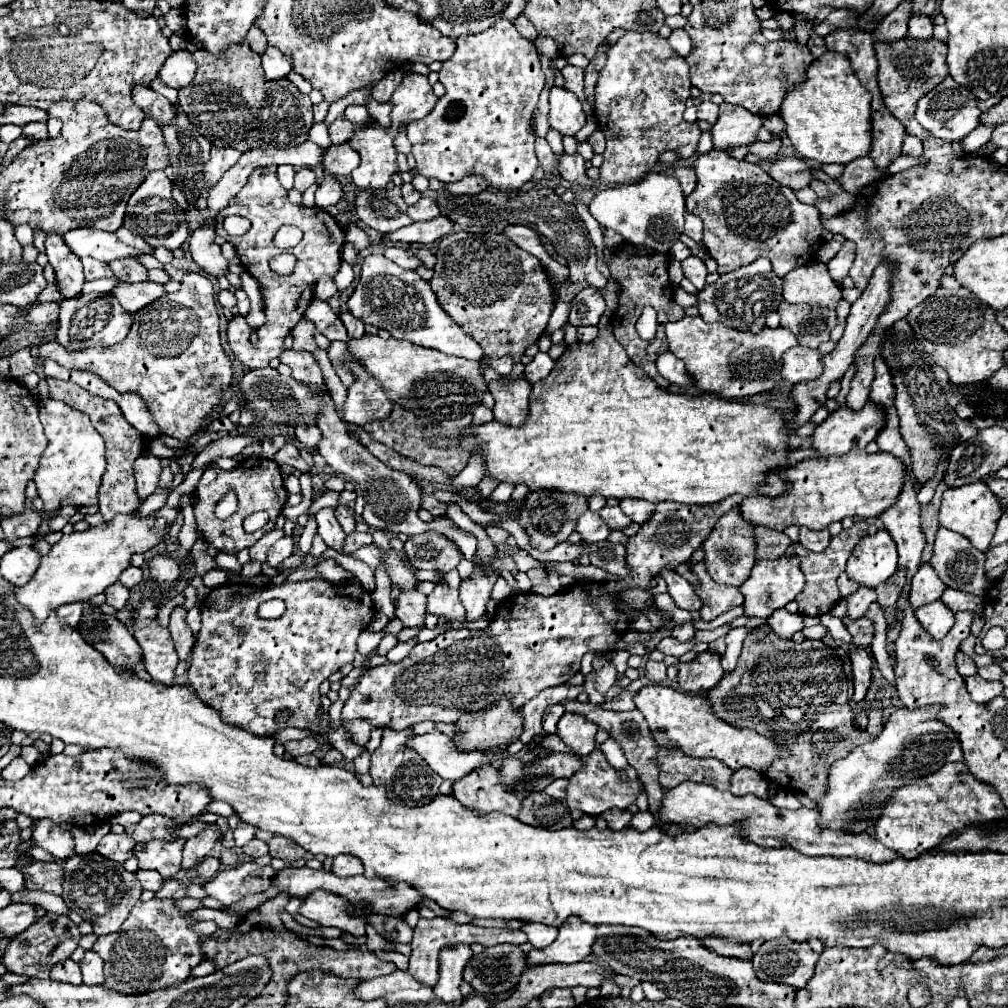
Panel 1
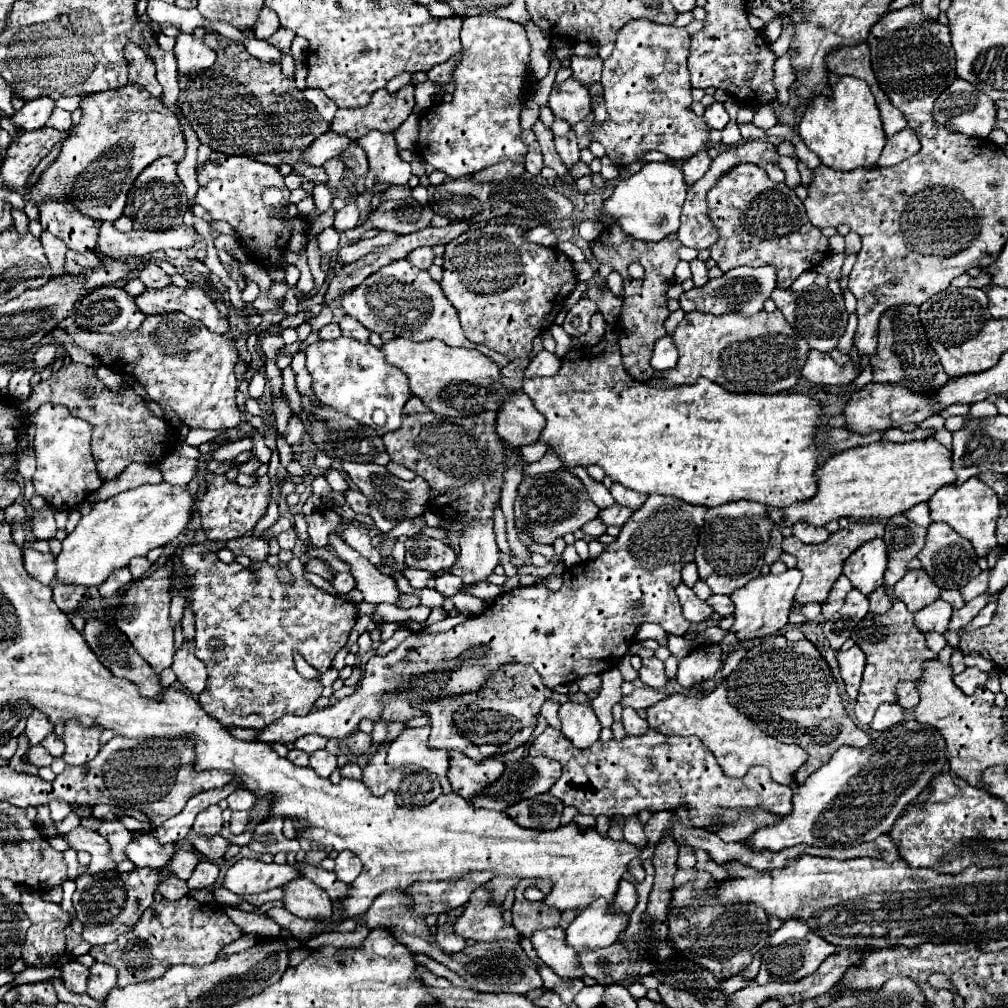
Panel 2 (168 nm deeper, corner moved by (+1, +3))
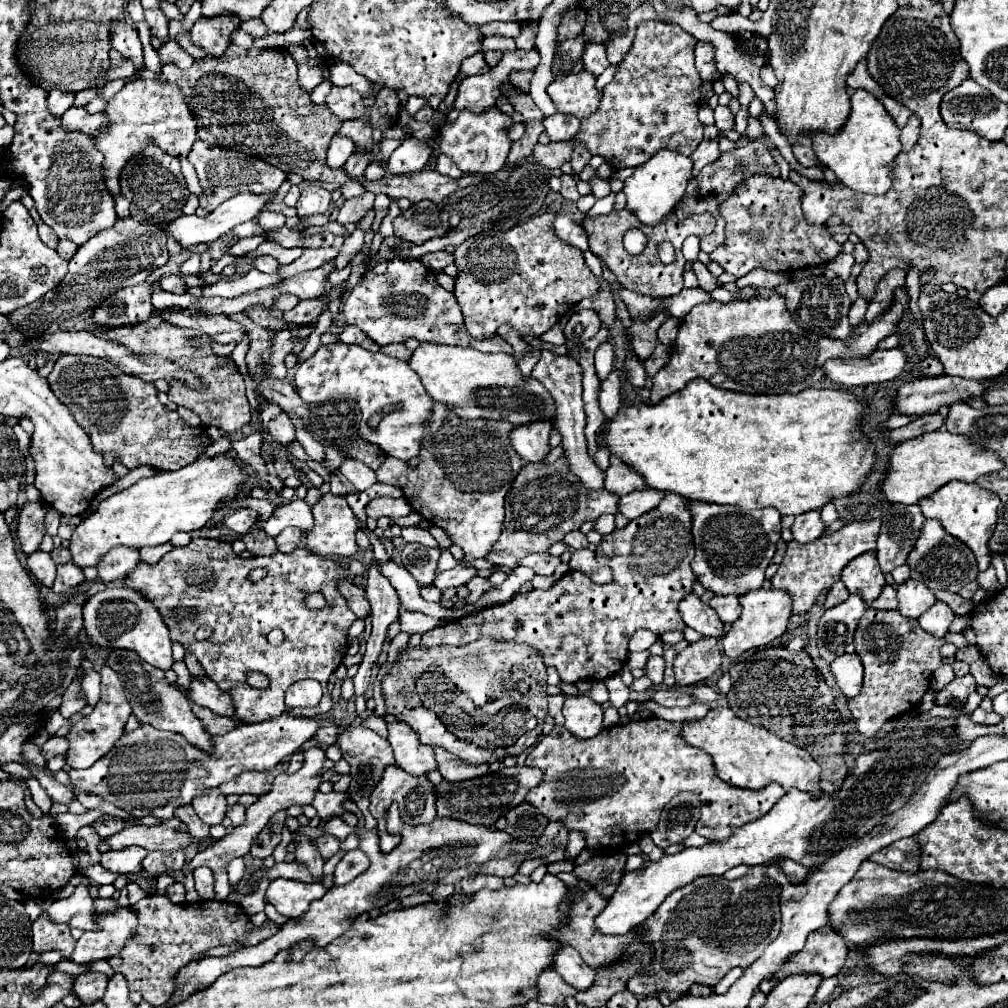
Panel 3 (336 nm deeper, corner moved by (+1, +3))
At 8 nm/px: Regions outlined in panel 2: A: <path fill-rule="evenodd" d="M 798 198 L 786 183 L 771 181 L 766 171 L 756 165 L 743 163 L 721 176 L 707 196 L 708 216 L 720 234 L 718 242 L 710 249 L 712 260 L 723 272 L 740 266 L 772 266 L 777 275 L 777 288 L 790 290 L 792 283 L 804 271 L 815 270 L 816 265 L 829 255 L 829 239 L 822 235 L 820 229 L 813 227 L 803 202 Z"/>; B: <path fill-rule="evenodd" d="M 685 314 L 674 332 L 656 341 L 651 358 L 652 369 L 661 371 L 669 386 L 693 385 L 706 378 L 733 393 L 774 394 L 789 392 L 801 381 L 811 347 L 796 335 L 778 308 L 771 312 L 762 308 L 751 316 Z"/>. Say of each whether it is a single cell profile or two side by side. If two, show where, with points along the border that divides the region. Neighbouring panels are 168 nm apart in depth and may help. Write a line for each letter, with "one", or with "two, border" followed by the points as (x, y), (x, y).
A: one
B: two, border (671, 334), (677, 349), (678, 358), (671, 368), (661, 372)

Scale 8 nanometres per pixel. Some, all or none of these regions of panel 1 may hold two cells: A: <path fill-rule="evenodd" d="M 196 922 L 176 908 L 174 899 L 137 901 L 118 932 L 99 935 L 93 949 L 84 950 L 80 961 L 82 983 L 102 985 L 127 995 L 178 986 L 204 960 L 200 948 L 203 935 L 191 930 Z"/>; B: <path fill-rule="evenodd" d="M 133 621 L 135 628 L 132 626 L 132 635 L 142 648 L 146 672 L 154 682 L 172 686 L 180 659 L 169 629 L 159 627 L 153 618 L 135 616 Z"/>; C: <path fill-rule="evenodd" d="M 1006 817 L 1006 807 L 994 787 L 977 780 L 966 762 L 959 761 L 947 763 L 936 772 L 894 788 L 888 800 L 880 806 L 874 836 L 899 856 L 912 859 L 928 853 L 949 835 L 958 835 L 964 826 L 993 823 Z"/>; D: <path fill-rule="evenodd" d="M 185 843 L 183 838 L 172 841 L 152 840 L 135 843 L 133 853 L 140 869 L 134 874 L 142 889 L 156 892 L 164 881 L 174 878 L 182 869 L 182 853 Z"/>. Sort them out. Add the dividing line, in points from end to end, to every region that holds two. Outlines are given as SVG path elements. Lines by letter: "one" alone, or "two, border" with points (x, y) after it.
A: two, border (92, 950), (100, 957), (103, 963), (104, 977), (102, 984)
B: one
C: one
D: two, border (140, 869), (153, 869), (164, 880)

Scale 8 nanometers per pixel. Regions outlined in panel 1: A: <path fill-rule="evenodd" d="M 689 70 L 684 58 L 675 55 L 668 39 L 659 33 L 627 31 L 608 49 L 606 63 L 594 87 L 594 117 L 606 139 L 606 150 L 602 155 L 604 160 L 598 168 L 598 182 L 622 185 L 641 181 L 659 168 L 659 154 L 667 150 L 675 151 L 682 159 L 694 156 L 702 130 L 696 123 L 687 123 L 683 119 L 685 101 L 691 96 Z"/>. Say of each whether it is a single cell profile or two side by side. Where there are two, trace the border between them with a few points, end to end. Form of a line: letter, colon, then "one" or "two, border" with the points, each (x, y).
A: one

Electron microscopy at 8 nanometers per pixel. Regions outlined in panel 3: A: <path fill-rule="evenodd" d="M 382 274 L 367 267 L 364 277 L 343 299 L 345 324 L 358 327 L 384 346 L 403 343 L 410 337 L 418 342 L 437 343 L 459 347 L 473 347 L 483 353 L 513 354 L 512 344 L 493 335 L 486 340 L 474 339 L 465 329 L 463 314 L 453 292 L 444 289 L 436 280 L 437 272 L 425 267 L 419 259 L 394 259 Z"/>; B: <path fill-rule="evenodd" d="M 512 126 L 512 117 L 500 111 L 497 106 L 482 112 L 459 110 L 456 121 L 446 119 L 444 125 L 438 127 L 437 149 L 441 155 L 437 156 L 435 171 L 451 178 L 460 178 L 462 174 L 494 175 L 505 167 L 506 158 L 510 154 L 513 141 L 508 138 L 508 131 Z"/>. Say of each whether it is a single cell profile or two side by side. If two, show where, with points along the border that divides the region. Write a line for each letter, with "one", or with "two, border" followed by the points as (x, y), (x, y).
A: one
B: two, border (441, 154), (445, 154), (463, 173)

